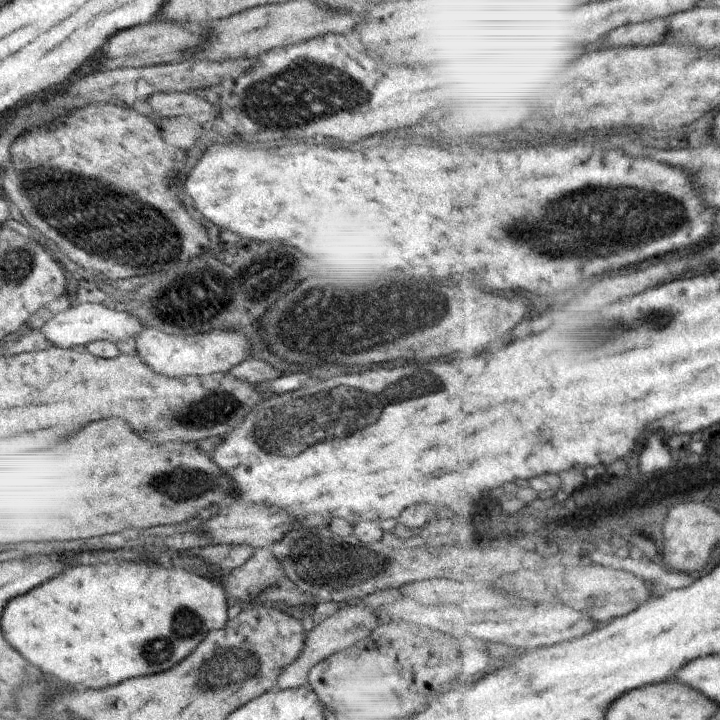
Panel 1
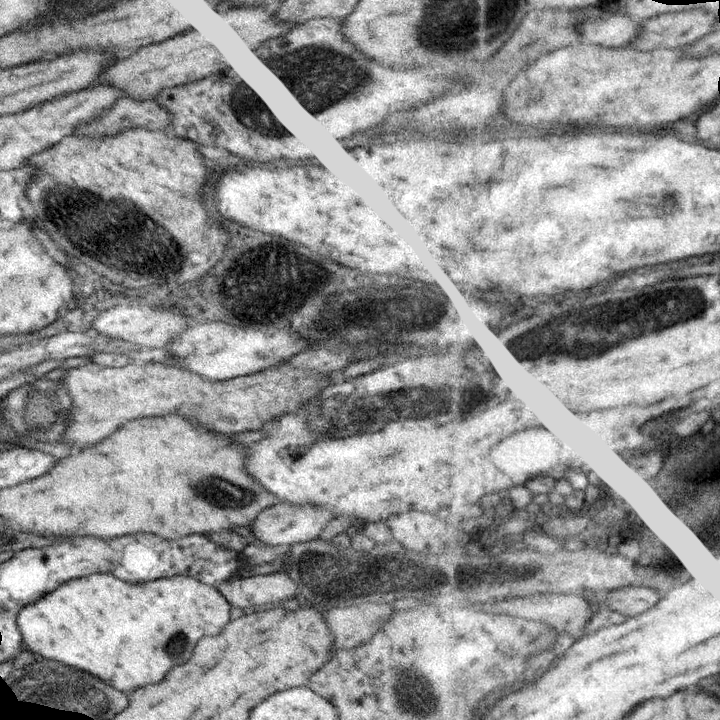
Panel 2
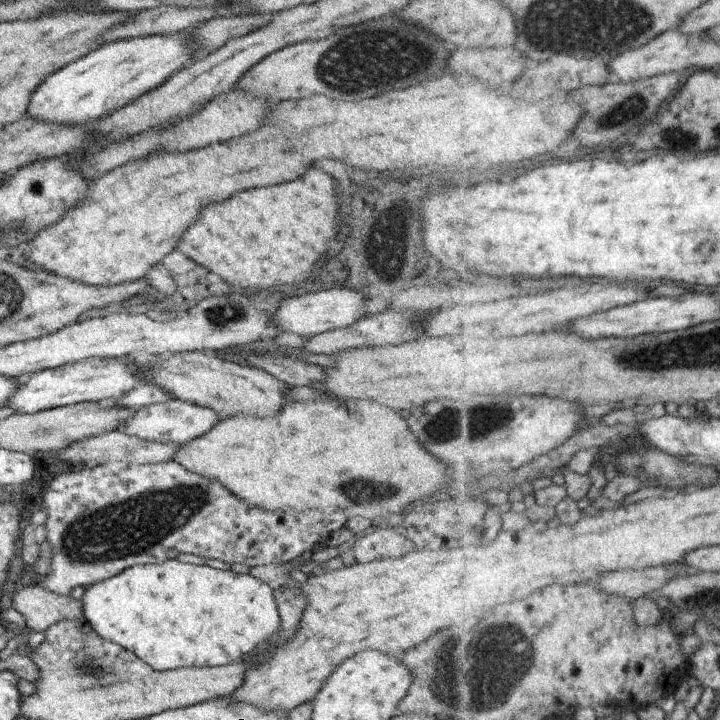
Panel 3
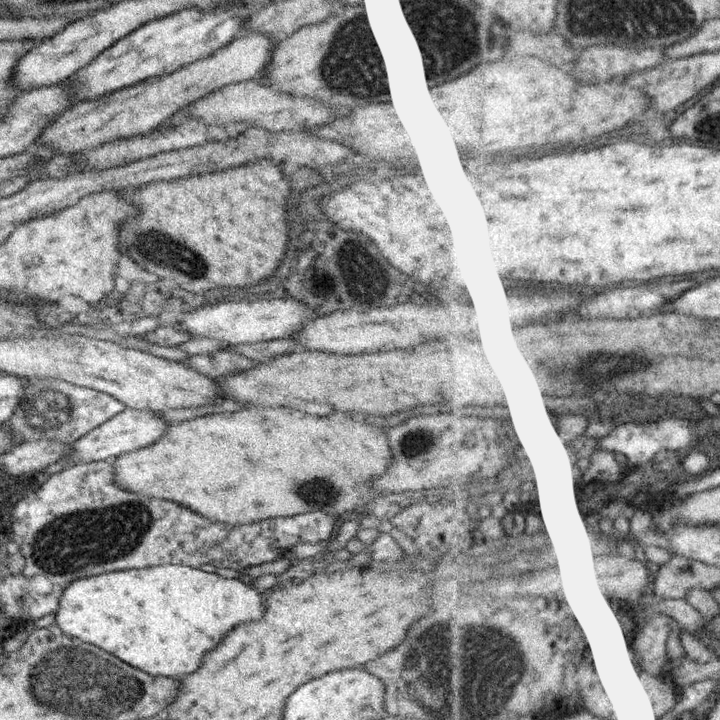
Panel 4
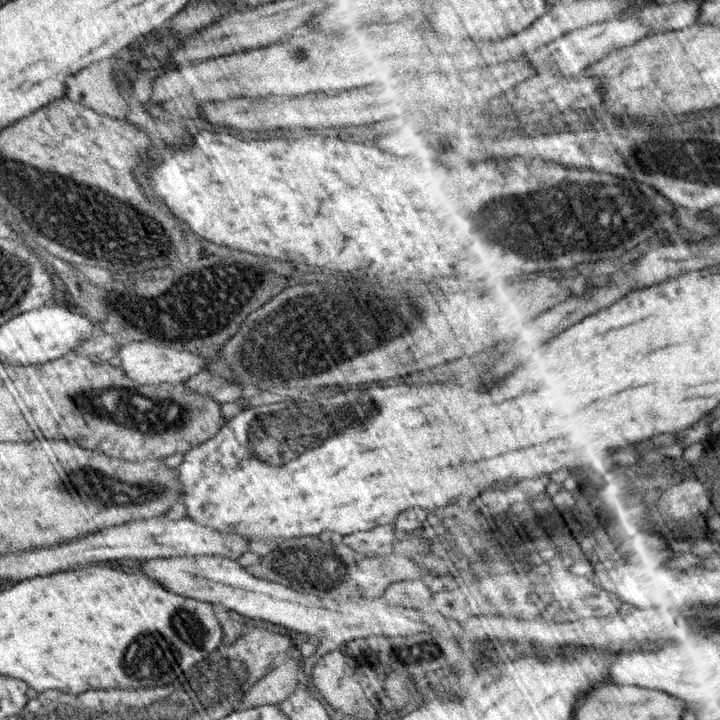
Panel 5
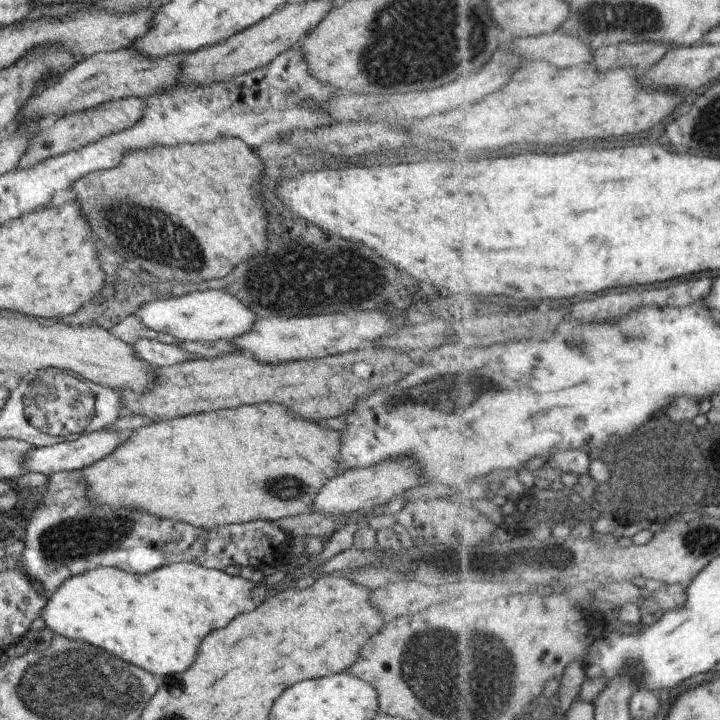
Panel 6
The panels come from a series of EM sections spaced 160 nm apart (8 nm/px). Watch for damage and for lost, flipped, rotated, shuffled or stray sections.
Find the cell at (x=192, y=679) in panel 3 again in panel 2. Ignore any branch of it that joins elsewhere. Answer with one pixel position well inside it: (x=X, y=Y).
(x=48, y=698)

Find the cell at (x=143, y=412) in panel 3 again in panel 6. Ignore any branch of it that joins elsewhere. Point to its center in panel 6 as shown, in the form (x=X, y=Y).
(x=83, y=452)

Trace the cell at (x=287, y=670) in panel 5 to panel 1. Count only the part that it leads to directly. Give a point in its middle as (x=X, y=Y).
(x=353, y=623)

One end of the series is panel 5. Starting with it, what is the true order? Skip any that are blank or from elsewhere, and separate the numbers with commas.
5, 1, 2, 6, 4, 3

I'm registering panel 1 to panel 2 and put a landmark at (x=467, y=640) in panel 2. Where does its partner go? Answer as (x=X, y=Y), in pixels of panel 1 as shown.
(x=477, y=630)

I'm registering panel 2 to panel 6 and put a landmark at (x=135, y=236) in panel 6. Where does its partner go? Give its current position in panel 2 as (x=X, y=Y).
(x=127, y=244)

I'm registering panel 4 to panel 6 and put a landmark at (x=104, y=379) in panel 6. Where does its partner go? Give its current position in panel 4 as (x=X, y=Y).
(x=87, y=385)

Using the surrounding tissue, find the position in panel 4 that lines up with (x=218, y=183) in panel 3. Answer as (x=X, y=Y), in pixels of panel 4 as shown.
(x=205, y=188)

